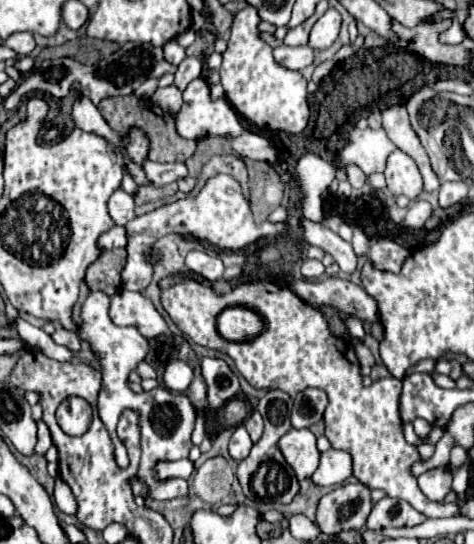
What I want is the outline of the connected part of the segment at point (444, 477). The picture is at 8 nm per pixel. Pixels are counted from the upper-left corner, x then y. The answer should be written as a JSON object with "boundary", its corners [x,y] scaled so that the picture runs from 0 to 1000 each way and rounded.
{"boundary":[[[935,860],[901,864],[884,875],[884,897],[905,919],[935,923],[935,915],[951,904],[951,868]]]}

